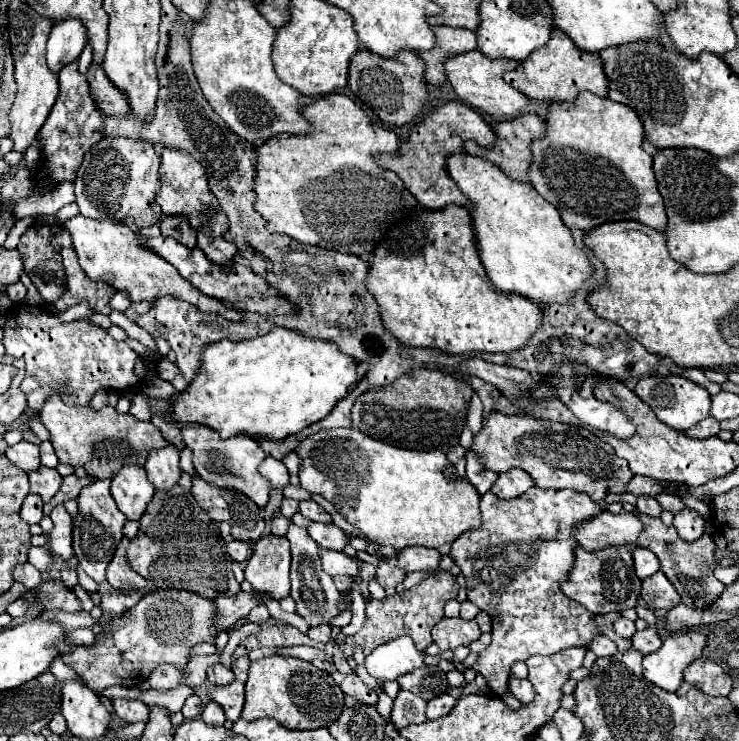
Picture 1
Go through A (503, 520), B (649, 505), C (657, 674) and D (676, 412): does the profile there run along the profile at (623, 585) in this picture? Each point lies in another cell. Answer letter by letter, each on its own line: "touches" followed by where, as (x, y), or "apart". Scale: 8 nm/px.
A: touches (566, 594)
B: apart
C: apart
D: apart

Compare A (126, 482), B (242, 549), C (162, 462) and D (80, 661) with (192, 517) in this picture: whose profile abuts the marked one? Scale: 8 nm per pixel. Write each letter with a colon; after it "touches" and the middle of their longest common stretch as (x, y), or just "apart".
A: touches (147, 506)
B: touches (228, 552)
C: touches (167, 491)
D: touches (184, 589)

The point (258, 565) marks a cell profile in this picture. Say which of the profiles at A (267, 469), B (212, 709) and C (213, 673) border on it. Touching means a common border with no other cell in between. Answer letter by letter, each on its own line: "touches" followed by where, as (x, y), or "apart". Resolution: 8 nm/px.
A: apart
B: apart
C: apart

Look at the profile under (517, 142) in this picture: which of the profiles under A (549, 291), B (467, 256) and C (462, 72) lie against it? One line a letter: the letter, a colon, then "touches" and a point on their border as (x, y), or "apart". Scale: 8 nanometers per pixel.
A: touches (496, 166)
B: apart
C: touches (512, 117)

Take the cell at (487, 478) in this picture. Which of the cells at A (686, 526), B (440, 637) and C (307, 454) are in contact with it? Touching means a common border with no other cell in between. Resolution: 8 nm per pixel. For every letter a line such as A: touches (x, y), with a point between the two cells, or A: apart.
A: apart
B: apart
C: touches (474, 487)

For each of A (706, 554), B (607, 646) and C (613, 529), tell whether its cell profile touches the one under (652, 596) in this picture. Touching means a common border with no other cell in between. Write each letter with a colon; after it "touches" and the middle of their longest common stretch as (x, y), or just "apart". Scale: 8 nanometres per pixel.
A: touches (672, 585)
B: apart
C: apart

